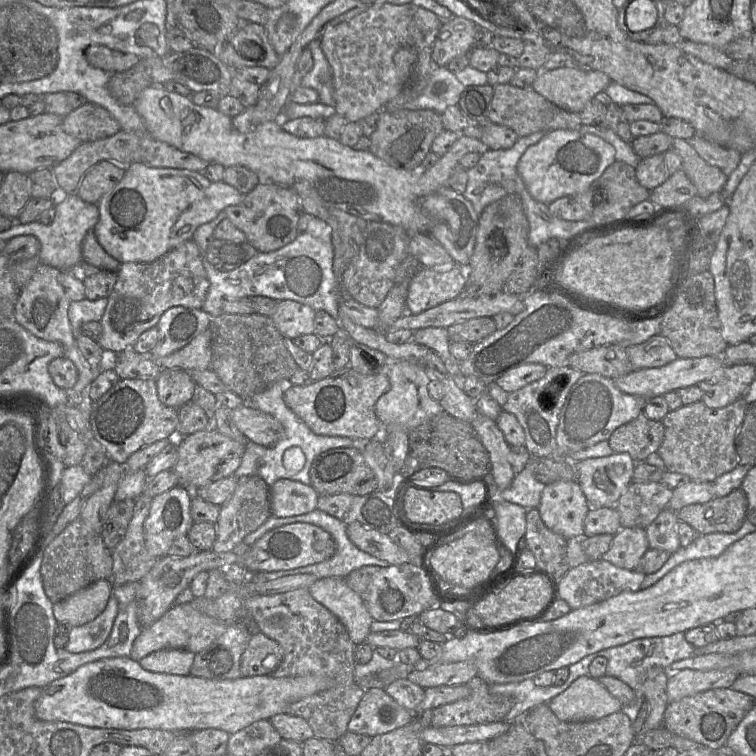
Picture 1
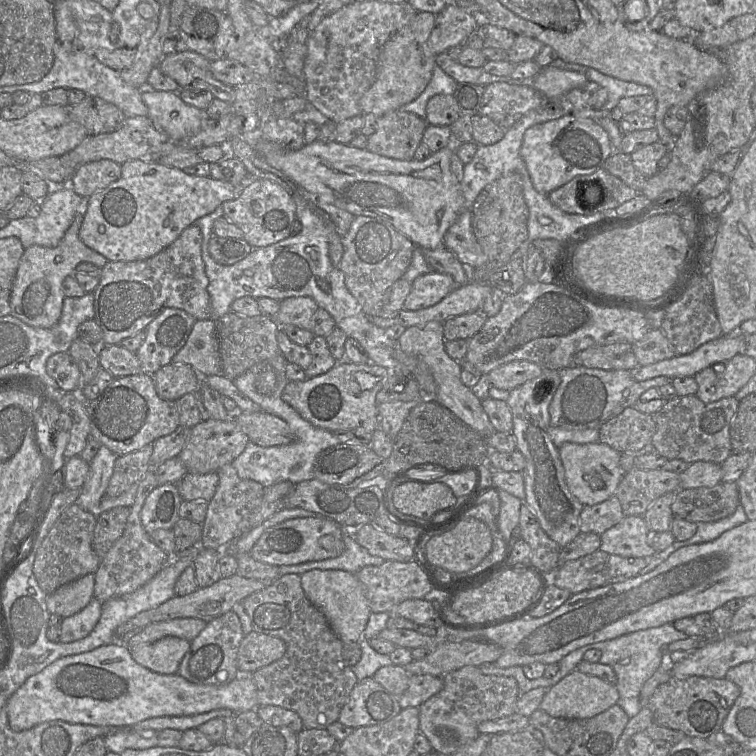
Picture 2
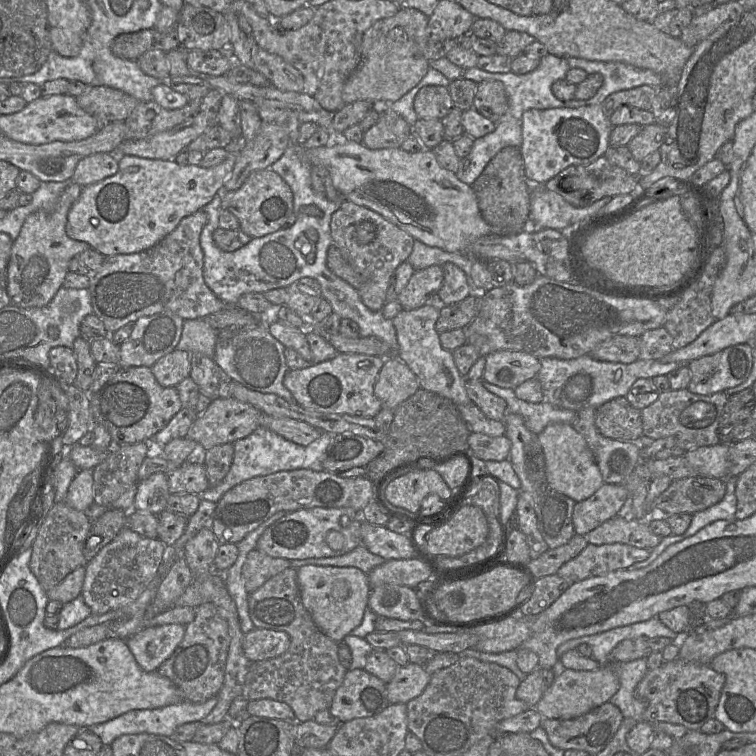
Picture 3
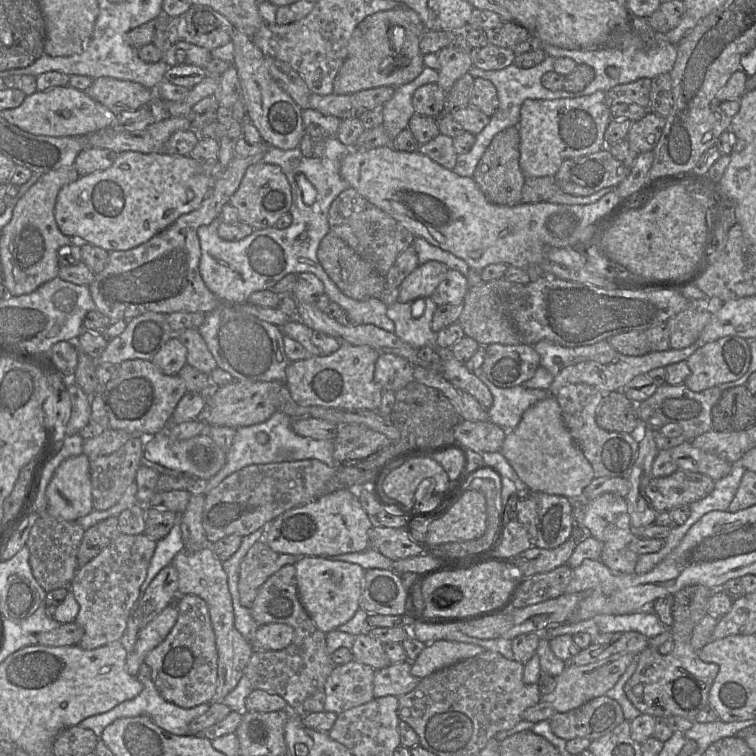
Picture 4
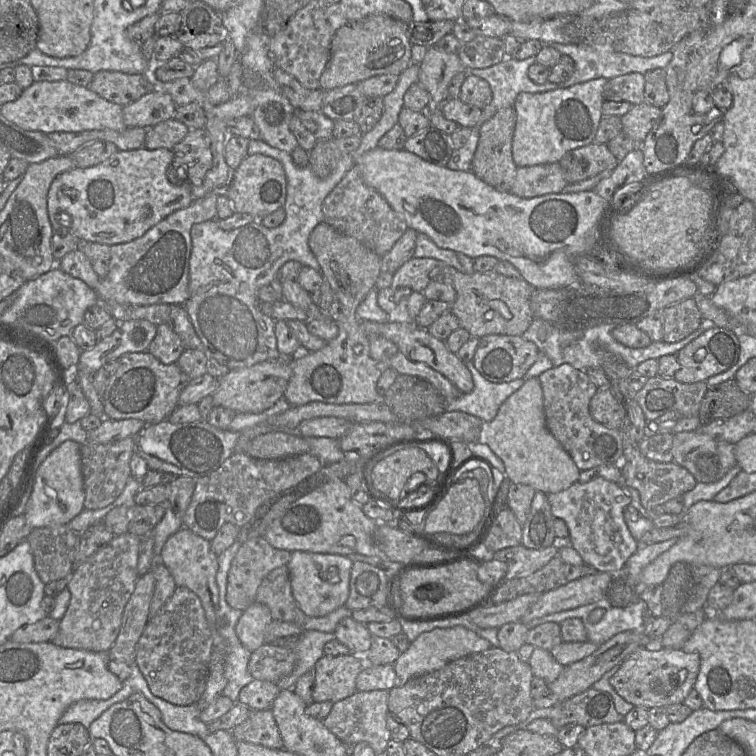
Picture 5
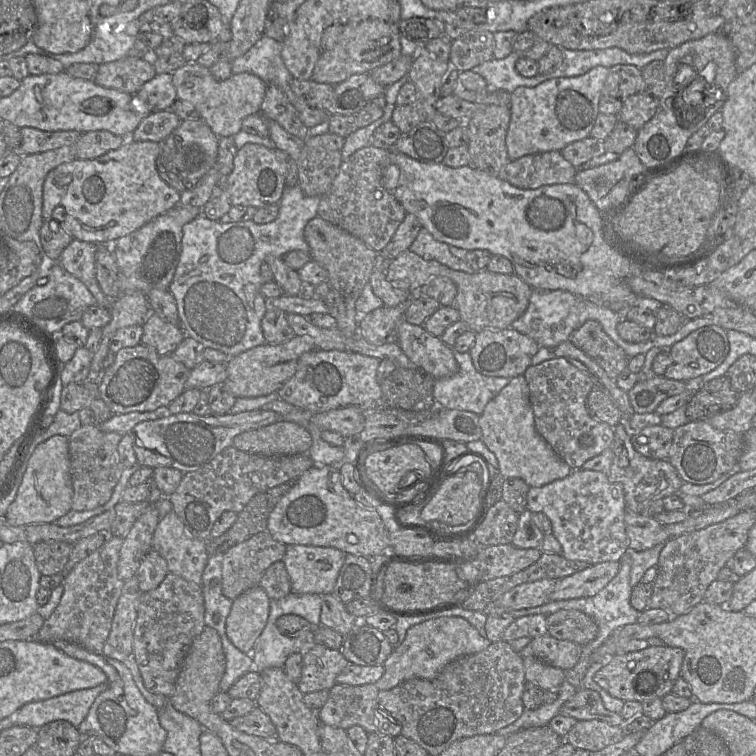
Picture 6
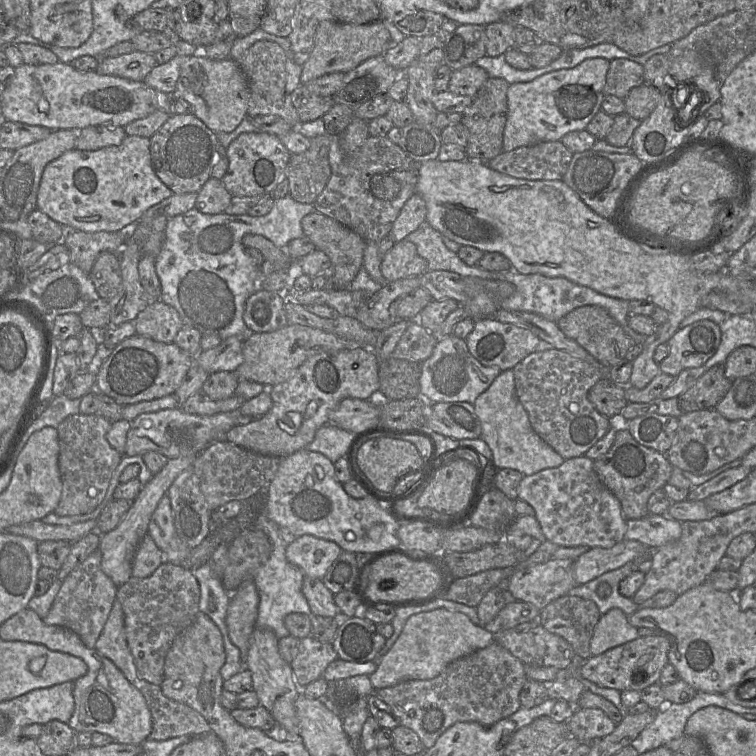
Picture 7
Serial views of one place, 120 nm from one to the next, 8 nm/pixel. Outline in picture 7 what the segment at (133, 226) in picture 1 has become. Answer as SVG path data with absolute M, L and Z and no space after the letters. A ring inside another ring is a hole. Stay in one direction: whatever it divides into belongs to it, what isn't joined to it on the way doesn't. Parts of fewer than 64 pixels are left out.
M126 135L118 146L108 146L95 151L72 149L65 152L48 163L43 171L37 193L37 209L59 223L66 232L118 232L136 222L150 207L173 195L153 170L149 139Z

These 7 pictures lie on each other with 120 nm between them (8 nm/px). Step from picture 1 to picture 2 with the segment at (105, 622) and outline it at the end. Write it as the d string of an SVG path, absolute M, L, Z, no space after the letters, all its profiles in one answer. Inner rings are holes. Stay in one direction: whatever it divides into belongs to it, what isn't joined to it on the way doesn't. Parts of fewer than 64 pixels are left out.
M93 597L80 612L63 618L60 625L61 635L59 641L70 643L88 636L99 621L101 611L102 602Z

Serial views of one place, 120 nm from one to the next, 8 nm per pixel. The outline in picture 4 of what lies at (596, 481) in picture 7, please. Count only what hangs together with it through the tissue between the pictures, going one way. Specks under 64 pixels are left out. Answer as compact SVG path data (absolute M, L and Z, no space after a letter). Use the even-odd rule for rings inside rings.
M604 493L585 508L582 526L588 534L599 540L602 545L600 561L614 572L631 574L639 555L629 549L629 544L634 538L634 529L630 525L627 503L624 497L612 493Z

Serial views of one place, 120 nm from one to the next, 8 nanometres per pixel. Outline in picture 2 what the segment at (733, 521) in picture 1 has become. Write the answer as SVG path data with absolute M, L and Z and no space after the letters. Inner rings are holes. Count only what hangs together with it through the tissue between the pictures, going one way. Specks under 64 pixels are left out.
M719 482L712 487L679 489L671 504L673 516L687 521L714 522L732 515L740 504L736 483Z

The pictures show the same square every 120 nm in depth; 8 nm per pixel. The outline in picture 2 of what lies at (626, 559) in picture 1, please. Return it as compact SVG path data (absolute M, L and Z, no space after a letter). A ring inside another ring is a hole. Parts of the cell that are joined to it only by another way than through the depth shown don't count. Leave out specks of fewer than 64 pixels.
M625 516L618 524L604 531L601 537L600 549L623 557L651 557L655 550L647 542L649 528L641 516Z

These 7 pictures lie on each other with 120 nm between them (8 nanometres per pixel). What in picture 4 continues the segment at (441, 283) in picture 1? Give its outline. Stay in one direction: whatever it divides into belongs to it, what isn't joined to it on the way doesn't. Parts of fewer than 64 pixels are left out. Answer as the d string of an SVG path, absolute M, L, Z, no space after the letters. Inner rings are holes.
M438 261L419 264L398 286L397 302L406 303L430 297L445 278L448 267Z

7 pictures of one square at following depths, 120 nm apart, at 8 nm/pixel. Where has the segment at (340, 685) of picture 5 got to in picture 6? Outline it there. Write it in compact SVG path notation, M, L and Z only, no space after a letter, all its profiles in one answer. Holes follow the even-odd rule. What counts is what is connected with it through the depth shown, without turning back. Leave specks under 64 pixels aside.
M312 645L303 655L302 674L298 683L300 691L305 695L330 690L348 663L340 650Z

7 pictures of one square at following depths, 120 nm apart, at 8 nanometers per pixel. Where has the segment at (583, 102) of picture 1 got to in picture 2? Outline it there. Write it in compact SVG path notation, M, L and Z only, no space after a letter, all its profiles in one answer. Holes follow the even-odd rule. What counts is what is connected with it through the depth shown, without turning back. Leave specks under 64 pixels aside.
M555 67L542 68L533 79L533 88L547 99L560 98L588 82L585 74Z

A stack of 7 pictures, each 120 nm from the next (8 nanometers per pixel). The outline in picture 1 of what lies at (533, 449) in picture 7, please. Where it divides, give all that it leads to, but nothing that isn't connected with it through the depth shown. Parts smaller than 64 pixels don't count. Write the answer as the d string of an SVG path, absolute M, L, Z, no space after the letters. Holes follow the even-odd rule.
M613 453L576 462L577 483L590 507L616 506L632 482L635 465L640 462L627 453Z

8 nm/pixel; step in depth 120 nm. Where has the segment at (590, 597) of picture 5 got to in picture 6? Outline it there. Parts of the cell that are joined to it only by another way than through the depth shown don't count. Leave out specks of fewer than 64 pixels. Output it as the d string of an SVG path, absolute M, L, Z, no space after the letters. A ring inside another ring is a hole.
M602 562L556 580L549 601L591 597L600 592L619 572L619 562Z

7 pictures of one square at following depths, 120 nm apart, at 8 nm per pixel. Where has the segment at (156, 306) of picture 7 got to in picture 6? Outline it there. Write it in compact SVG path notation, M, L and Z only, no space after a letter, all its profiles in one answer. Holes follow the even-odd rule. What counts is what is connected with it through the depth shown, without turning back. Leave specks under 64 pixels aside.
M151 312L142 325L141 344L155 349L160 355L171 355L186 337L180 325L173 325Z

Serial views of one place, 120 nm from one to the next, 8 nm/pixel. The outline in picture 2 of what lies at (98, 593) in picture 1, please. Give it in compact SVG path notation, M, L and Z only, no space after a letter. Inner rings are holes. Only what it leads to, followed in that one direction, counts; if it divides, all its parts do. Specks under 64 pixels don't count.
M90 573L59 587L46 596L48 612L62 618L80 612L94 597L94 583L94 574Z

